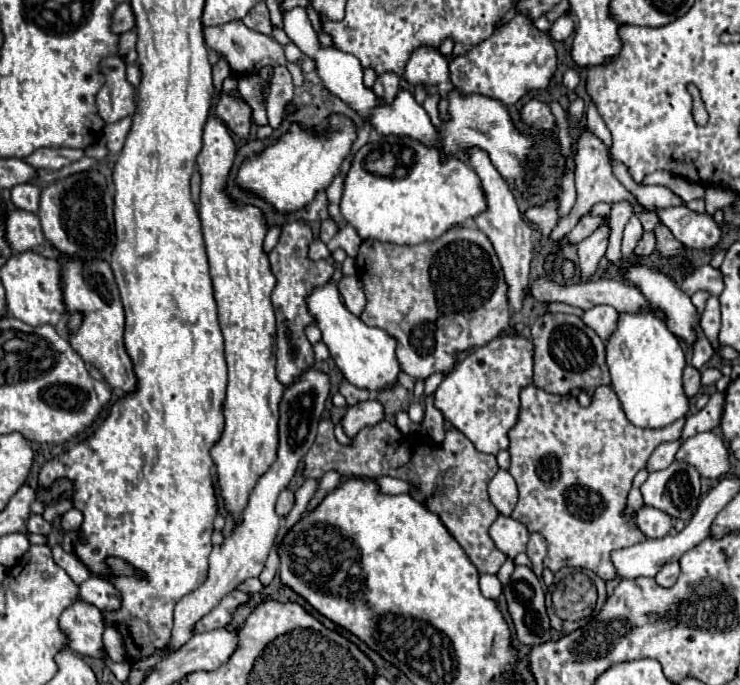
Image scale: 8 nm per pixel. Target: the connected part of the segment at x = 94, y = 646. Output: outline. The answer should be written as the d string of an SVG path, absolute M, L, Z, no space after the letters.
M80 598L74 600L62 612L60 628L68 638L68 646L74 652L92 658L102 658L104 622L102 622L102 612L96 606Z

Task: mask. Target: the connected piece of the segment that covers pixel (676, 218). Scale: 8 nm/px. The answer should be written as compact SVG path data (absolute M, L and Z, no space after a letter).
M686 206L656 208L652 212L664 226L668 226L674 238L682 242L686 248L710 250L720 242L722 230L708 212L698 214Z

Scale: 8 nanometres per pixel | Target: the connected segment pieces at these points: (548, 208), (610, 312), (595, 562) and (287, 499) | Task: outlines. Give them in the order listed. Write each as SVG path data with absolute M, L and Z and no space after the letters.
M548 202L544 208L530 208L524 214L530 222L536 222L542 230L542 236L548 236L550 230L558 222L558 212L556 212L556 202Z
M606 304L584 310L584 314L582 314L582 322L586 326L590 326L602 340L610 338L610 334L614 332L616 318L618 318L618 312L612 306L606 306Z
M526 386L520 394L520 412L510 438L510 474L518 484L518 504L512 518L522 522L530 532L540 532L548 540L548 554L544 566L554 574L564 568L588 568L602 580L614 580L618 576L612 564L612 550L634 546L644 542L646 536L636 526L634 516L626 516L626 500L632 488L632 480L638 470L646 468L652 450L662 442L680 440L686 418L680 418L664 428L638 428L622 414L618 396L610 386L598 386L590 406L582 408L572 394L550 394L538 386Z
M282 490L276 502L276 514L286 516L292 510L292 504L294 504L294 494L290 490Z

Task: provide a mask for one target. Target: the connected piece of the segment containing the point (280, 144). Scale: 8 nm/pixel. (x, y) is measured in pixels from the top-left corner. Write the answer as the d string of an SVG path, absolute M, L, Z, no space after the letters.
M332 116L330 124L334 130L324 138L312 138L306 130L300 130L296 124L292 124L286 136L268 146L262 154L256 154L242 164L242 168L238 170L238 184L256 192L258 196L274 204L280 212L294 212L306 206L308 202L312 202L318 190L330 186L356 138L352 120L344 116Z

